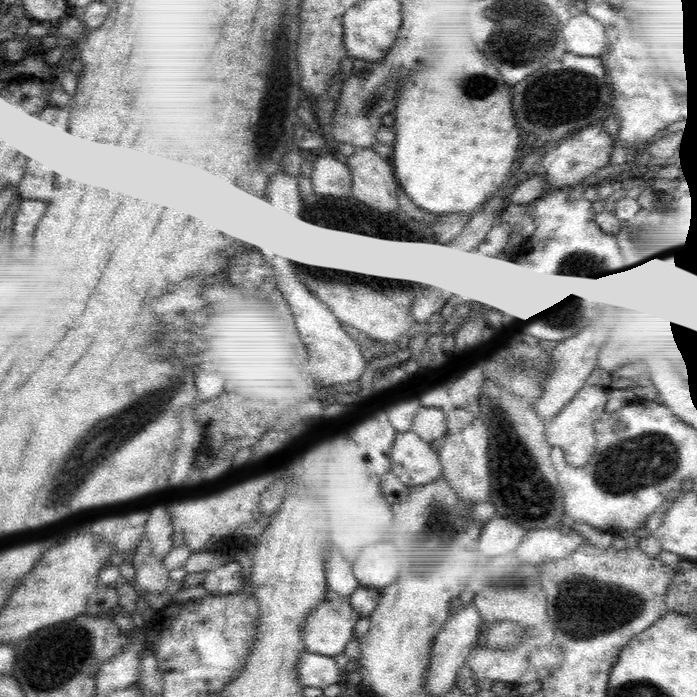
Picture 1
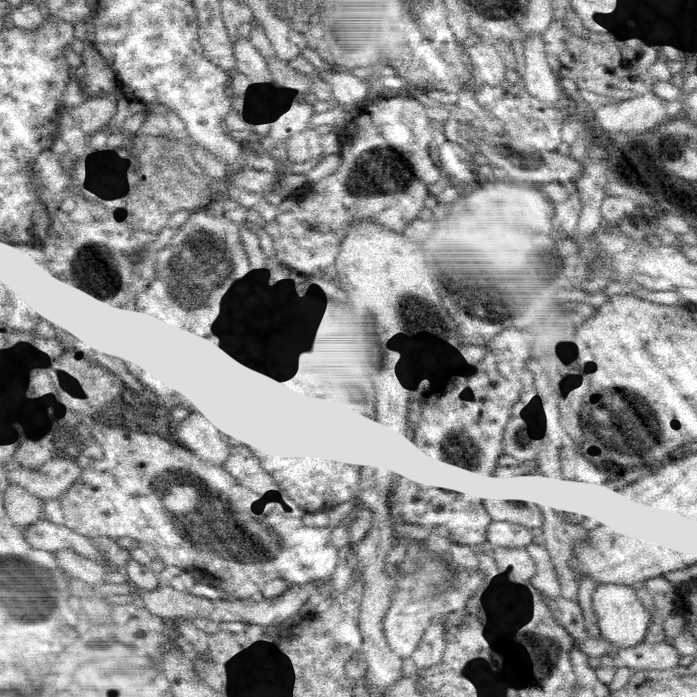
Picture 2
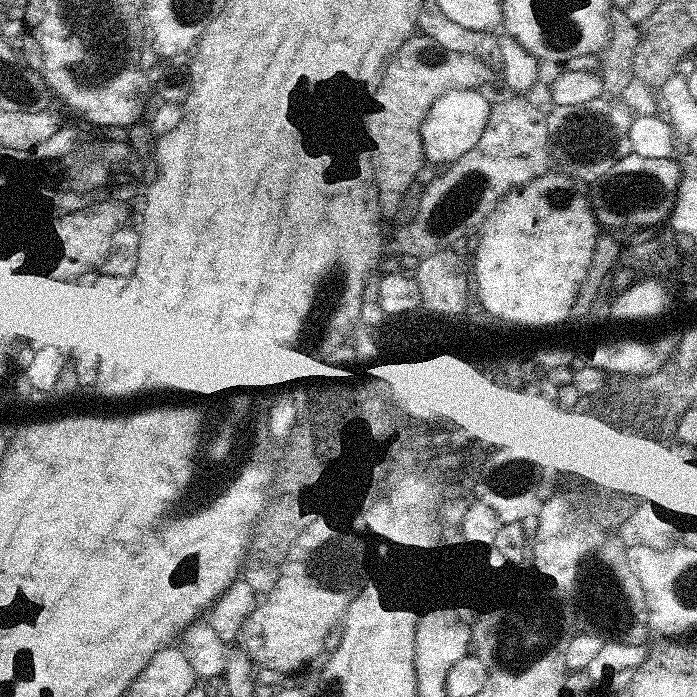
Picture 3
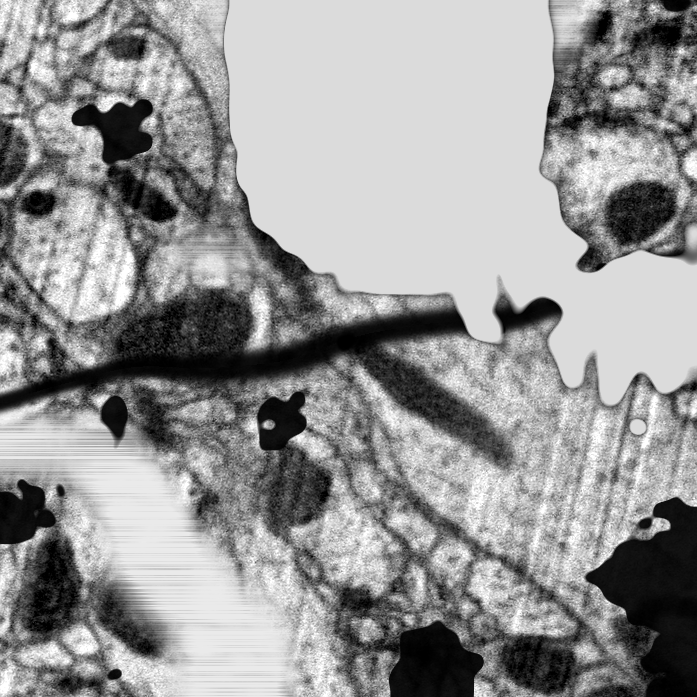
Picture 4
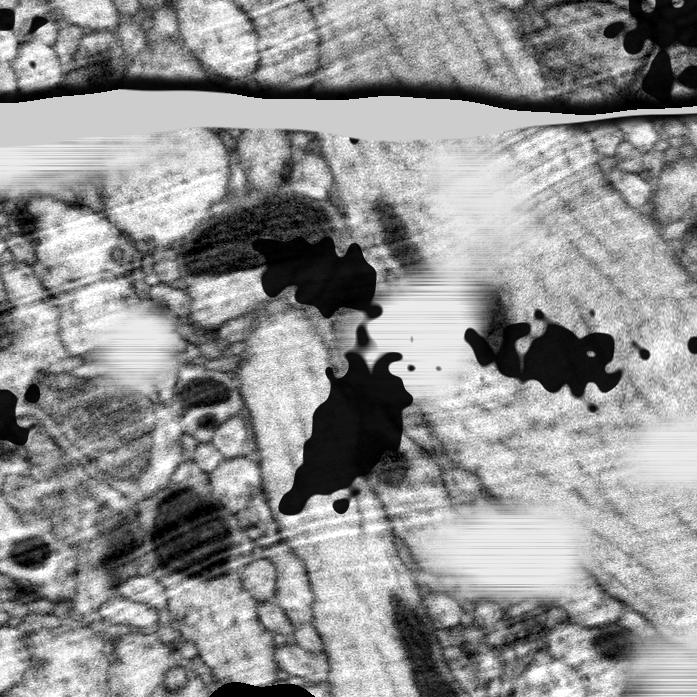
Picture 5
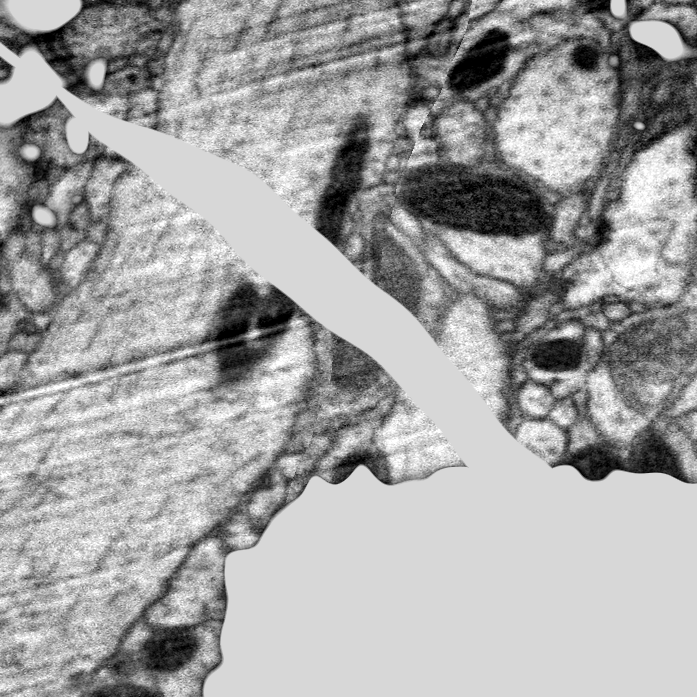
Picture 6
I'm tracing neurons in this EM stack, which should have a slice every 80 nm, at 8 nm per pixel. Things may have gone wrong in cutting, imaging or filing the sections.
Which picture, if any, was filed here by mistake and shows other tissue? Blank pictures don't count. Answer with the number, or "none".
2

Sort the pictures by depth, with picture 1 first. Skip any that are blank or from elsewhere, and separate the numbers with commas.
1, 4, 3, 6, 5

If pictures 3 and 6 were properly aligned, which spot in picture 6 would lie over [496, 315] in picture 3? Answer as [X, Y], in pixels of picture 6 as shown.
[517, 172]

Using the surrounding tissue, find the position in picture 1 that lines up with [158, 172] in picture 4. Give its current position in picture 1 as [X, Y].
[357, 70]

